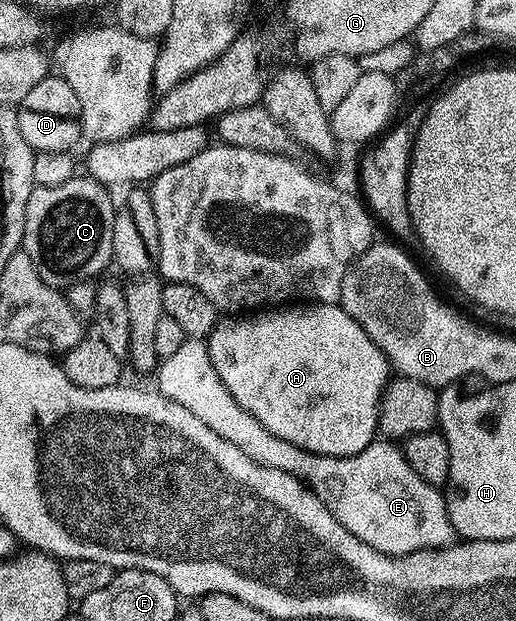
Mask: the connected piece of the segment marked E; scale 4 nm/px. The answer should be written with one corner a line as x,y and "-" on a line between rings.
187,338
182,348
159,363
154,377
160,393
198,416
198,420
202,420
210,432
218,432
222,440
238,444
250,460
300,479
330,508
334,520
338,520
346,532
358,536
358,540
370,544
370,548
400,558
410,552
440,550
453,545
457,533
450,524
447,497
441,487
426,484
426,480
410,468
403,449
395,441
373,440
354,456
335,458
303,450
274,436
230,396
226,384
222,384
218,372
214,372
208,343
203,338

